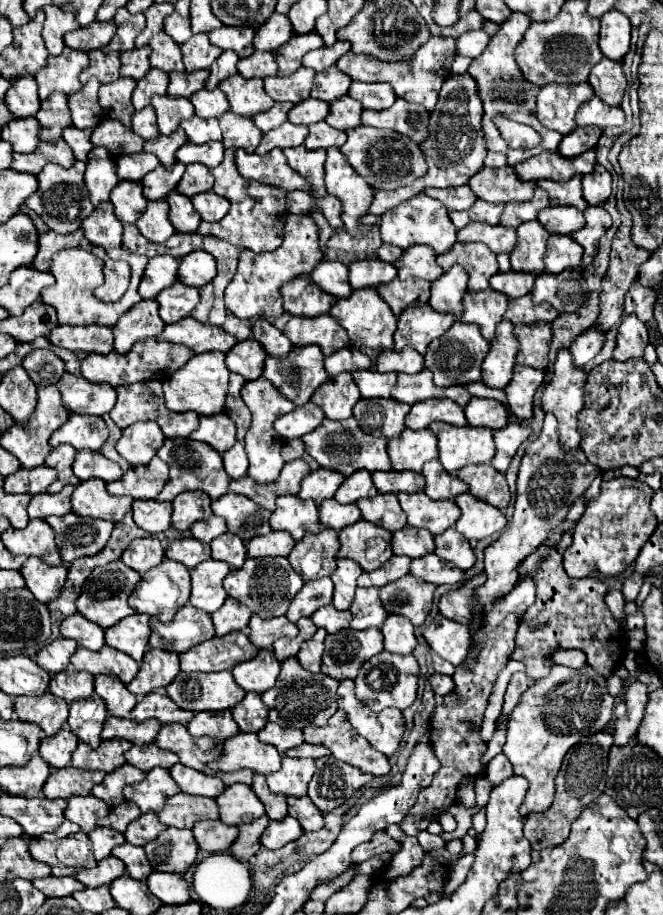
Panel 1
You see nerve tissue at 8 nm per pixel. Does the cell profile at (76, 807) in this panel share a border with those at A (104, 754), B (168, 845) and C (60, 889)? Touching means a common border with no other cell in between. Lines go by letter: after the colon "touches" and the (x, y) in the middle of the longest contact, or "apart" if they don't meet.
A: apart
B: apart
C: apart

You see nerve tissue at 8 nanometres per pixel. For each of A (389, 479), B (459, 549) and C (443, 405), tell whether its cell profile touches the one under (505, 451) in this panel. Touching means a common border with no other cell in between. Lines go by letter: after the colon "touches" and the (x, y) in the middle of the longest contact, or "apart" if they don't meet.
A: apart
B: apart
C: apart

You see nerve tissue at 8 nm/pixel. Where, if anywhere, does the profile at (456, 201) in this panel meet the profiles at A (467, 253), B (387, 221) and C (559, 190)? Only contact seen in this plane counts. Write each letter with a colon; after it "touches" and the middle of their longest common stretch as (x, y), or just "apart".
A: apart
B: touches (436, 199)
C: apart

